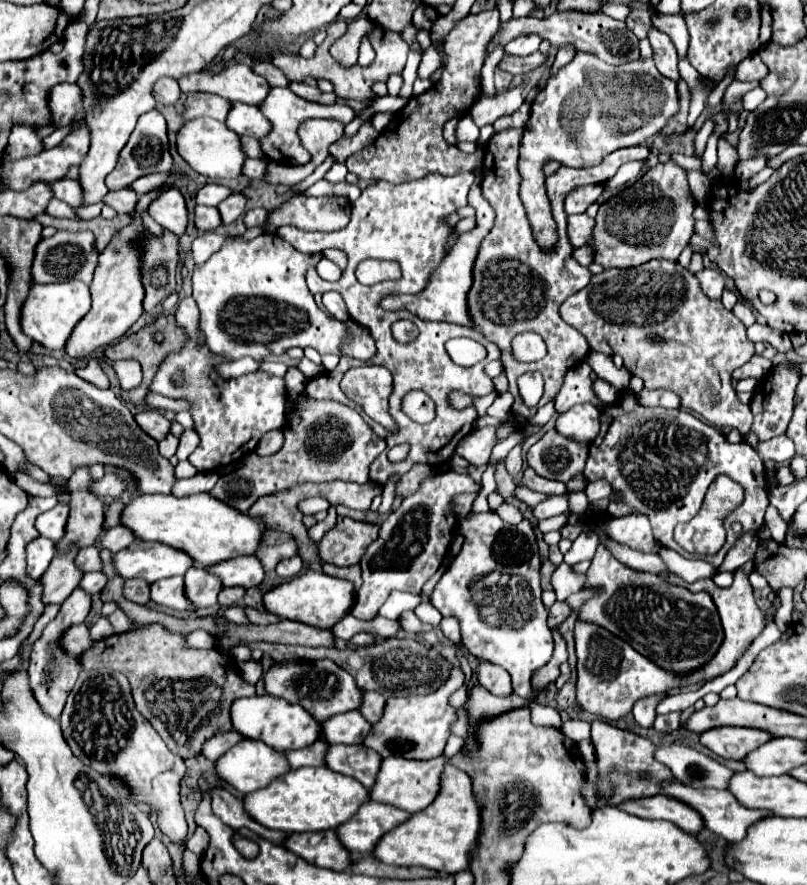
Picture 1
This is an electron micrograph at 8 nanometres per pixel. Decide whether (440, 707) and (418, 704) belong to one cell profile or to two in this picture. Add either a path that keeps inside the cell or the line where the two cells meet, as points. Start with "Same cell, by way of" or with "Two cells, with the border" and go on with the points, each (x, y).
Same cell, by way of (429, 708)

